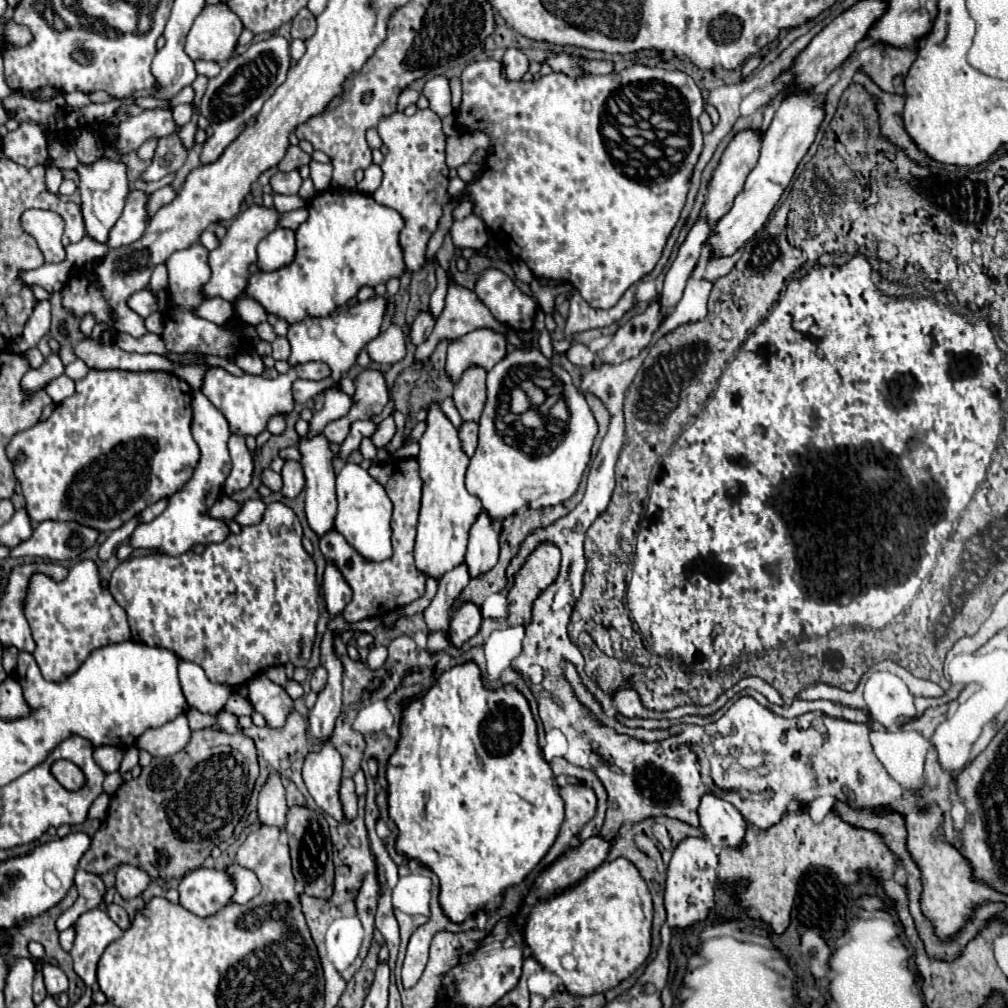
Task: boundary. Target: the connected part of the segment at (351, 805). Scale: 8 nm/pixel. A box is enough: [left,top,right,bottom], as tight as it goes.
[340,778,356,820]

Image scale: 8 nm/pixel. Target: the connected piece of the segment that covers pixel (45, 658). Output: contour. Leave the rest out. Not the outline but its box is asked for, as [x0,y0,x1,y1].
[24,560,132,682]

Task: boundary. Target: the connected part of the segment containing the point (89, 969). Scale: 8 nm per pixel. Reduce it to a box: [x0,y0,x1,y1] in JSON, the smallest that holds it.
[70,908,122,986]

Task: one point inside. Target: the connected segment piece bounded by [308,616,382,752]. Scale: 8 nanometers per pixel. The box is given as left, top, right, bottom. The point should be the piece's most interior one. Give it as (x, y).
(328, 707)

